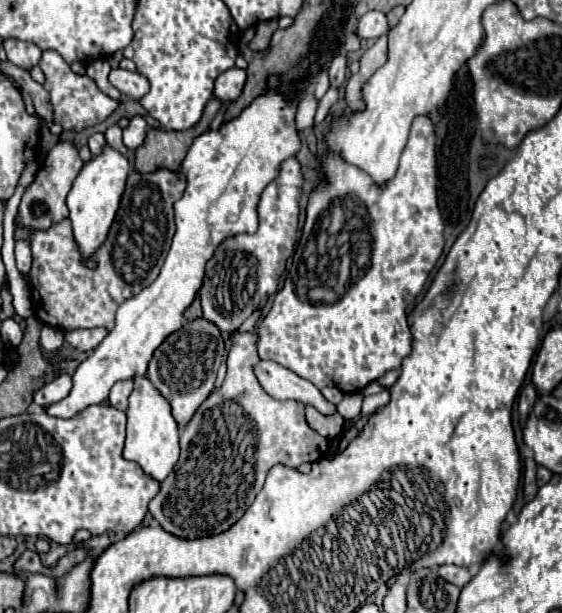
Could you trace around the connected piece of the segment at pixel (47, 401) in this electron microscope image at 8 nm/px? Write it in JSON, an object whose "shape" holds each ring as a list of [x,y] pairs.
{"shape":[[[65,372],[57,374],[57,378],[53,382],[45,384],[41,390],[35,392],[35,400],[33,402],[39,408],[47,408],[51,404],[57,404],[57,402],[61,402],[63,398],[69,396],[71,386],[73,386],[73,382],[71,382],[69,374],[65,374]]]}

